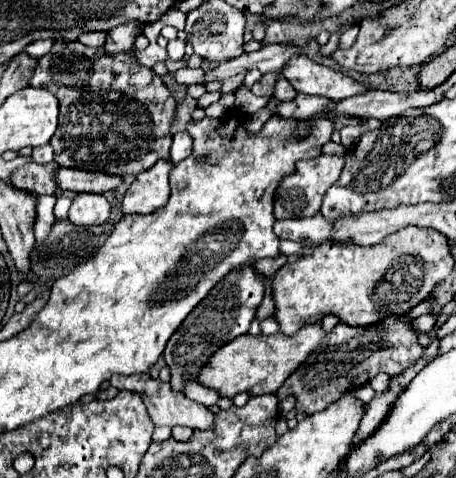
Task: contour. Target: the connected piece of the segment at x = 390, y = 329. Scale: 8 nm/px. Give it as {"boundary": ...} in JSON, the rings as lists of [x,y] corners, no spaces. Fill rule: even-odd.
{"boundary":[[[389,316],[379,324],[353,328],[347,324],[337,324],[311,352],[311,356],[283,382],[277,390],[277,398],[285,400],[293,396],[297,400],[295,410],[303,414],[315,414],[343,398],[343,394],[357,390],[367,384],[379,372],[389,376],[401,374],[413,360],[421,356],[421,346],[417,344],[417,332],[411,328],[411,322],[405,316]]]}

